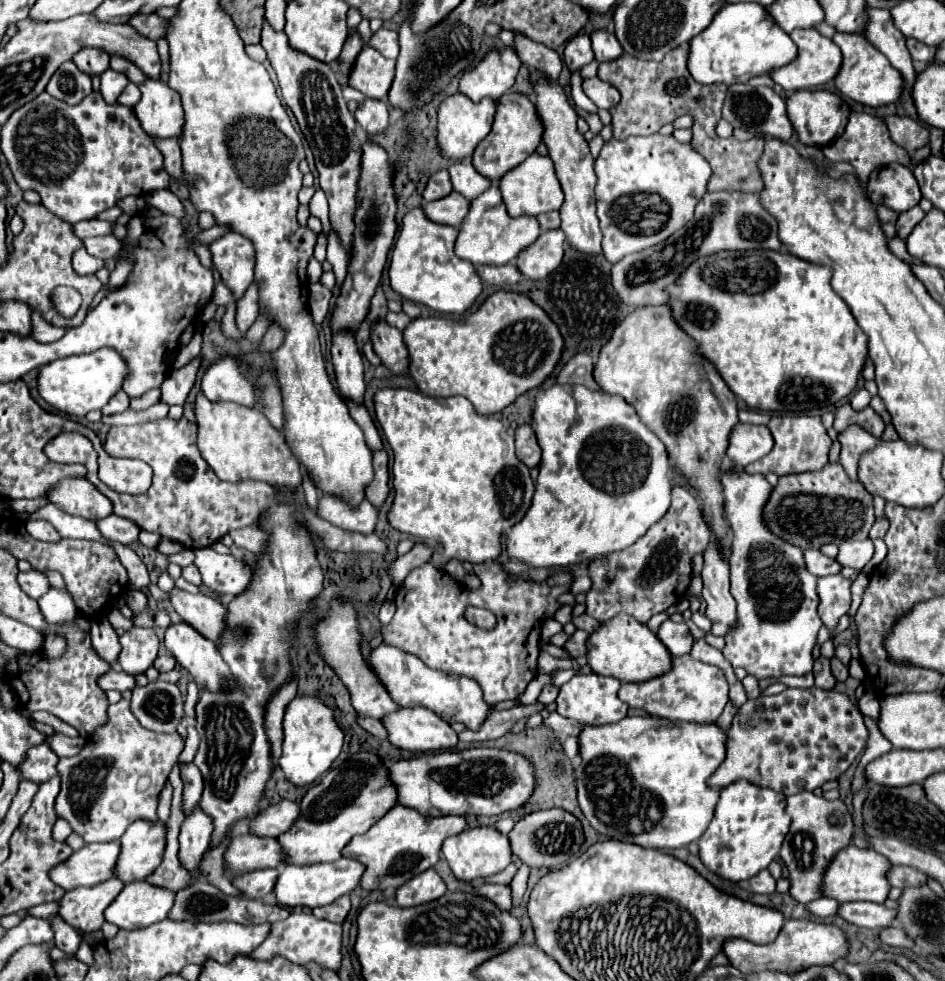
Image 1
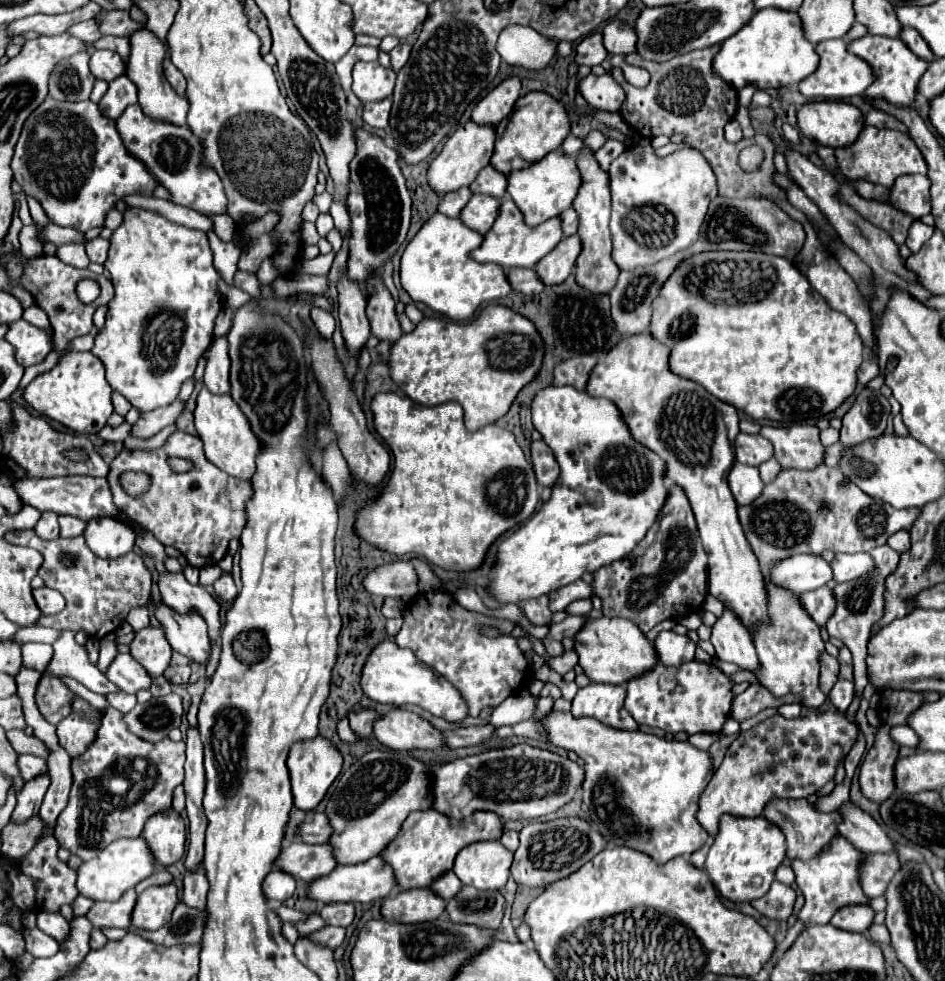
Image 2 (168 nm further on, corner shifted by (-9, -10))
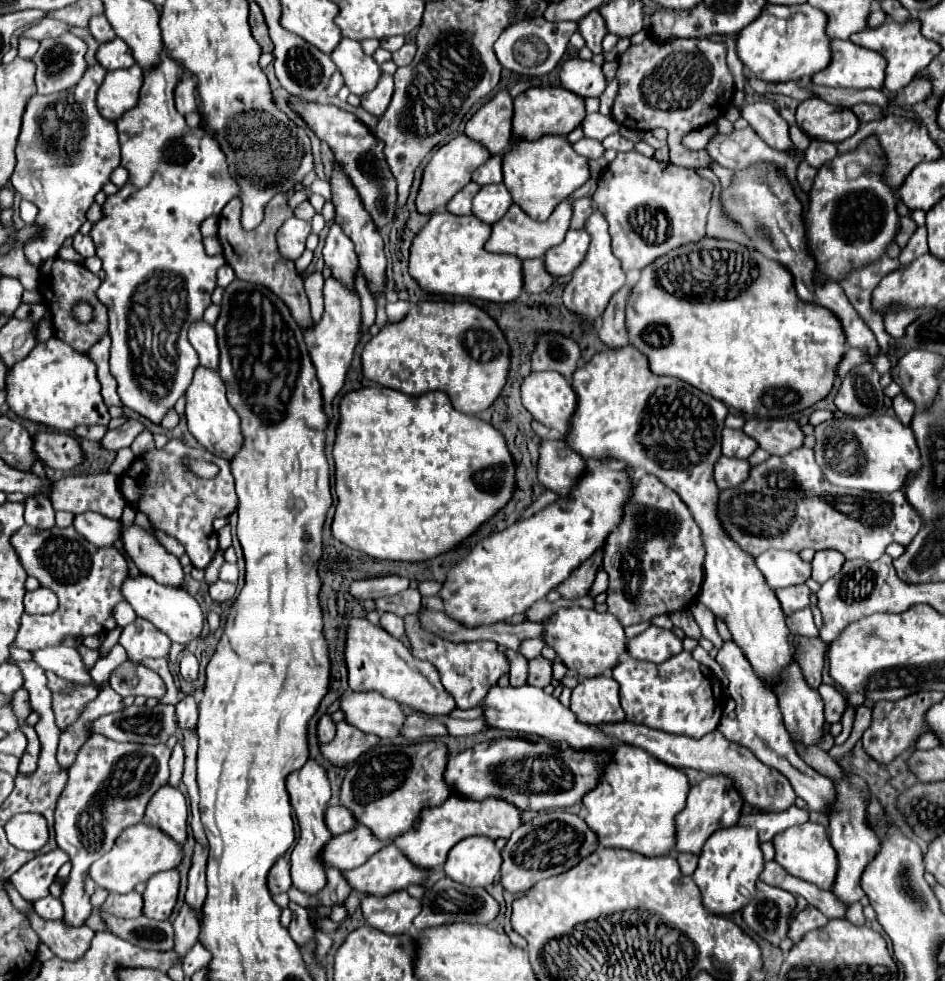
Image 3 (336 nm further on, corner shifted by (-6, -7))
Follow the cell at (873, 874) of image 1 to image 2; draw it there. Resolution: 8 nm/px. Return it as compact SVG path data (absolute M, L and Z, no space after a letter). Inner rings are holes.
M835 836L825 848L819 850L819 854L815 858L791 860L791 868L795 872L795 882L797 882L797 886L801 886L801 894L805 898L805 906L797 914L797 920L801 920L805 926L827 924L831 920L831 916L835 914L835 910L839 910L841 906L849 906L849 904L857 904L857 902L869 904L865 894L861 894L861 886L857 882L857 866L861 862L861 858L863 858L863 854L857 848L853 848L845 838Z

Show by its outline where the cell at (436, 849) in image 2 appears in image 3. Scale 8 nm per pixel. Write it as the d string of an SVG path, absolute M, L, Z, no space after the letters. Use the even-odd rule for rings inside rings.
M452 795L440 807L424 809L422 815L418 815L418 819L414 821L414 827L408 833L396 837L392 843L416 867L432 871L434 867L446 863L446 855L450 853L450 849L458 841L462 841L466 837L472 837L472 835L486 835L490 839L500 839L500 837L508 839L518 825L520 825L520 811L512 803L506 803L502 799L474 801L474 799Z

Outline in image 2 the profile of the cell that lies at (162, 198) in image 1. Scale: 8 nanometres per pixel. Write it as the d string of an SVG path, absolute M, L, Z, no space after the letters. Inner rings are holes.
M209 232L209 242L211 242L211 248L213 248L213 254L215 254L215 266L221 274L221 278L227 282L227 284L233 284L233 276L237 272L237 262L239 262L239 256L241 256L241 250L229 242L221 242L217 238L217 234Z

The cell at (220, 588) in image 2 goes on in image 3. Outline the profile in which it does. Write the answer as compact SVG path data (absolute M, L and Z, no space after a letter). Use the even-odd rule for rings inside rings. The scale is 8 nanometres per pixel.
M216 581L216 583L210 585L208 593L210 593L210 597L212 597L214 601L228 601L228 599L234 597L234 593L236 593L236 585L232 585L232 583L224 583L224 581Z

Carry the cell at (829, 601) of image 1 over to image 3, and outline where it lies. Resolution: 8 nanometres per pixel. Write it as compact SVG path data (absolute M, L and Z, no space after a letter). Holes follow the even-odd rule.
M794 585L786 589L776 589L776 597L782 605L784 615L792 615L810 605L810 589L806 585Z

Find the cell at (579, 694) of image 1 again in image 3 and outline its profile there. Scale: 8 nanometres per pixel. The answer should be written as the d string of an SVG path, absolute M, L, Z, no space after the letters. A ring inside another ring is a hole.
M610 675L584 679L572 691L570 709L588 725L606 725L624 721L624 711L618 699L618 683Z

